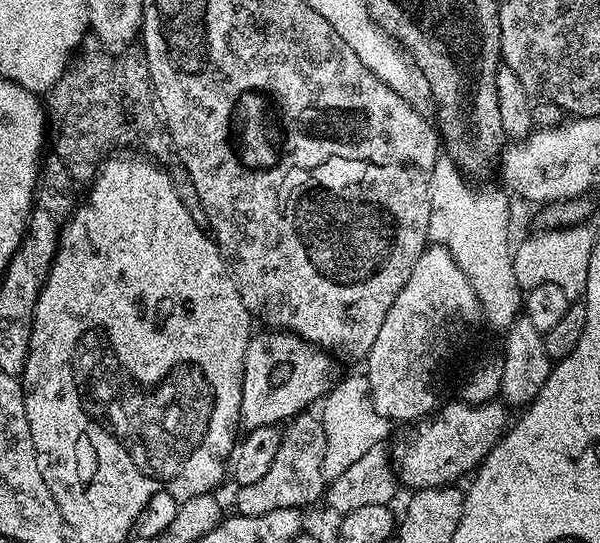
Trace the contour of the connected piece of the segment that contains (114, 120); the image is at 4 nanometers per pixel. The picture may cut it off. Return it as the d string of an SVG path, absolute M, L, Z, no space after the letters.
M86 48L47 94L47 129L51 134L52 152L63 159L74 182L89 183L110 154L124 150L121 149L124 145L138 145L150 153L146 154L156 164L162 167L174 165L174 169L171 169L173 183L185 206L196 210L195 187L189 182L185 168L178 163L177 155L173 152L173 141L155 108L154 98L150 96L149 64L140 52L125 51L122 57L112 57L104 53L104 48L97 48Z

